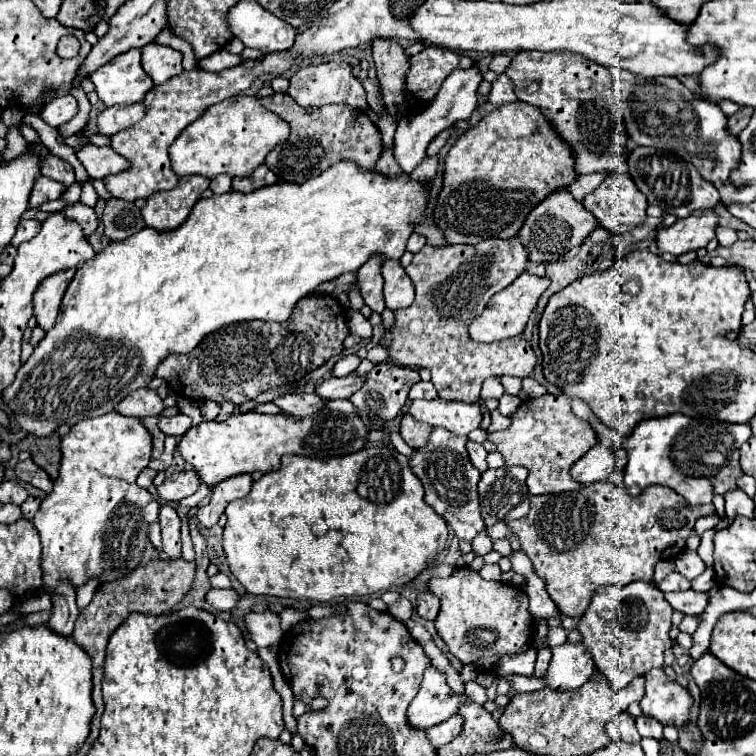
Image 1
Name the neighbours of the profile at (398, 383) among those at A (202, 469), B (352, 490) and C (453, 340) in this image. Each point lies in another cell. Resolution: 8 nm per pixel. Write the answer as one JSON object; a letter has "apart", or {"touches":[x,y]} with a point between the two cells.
{"A":{"touches":[364,420]},"B":"apart","C":{"touches":[403,365]}}

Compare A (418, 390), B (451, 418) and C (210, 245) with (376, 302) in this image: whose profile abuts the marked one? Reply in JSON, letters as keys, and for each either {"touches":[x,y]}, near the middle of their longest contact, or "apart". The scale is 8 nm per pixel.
{"A":"apart","B":"apart","C":{"touches":[369,258]}}

